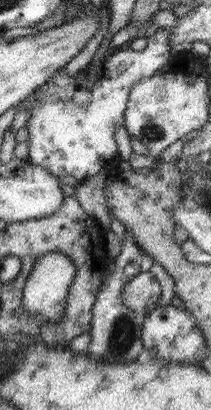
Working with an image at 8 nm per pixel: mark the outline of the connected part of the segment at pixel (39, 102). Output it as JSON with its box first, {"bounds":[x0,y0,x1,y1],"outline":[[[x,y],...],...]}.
{"bounds":[19,29,177,181],"outline":[[[158,29],[151,37],[145,38],[145,48],[142,52],[135,52],[125,45],[115,49],[113,54],[105,56],[99,64],[91,62],[84,70],[76,74],[68,74],[64,68],[54,72],[52,77],[38,86],[26,99],[19,104],[29,111],[26,124],[29,132],[29,154],[27,162],[46,168],[58,178],[64,175],[73,176],[84,181],[105,170],[108,174],[116,168],[120,161],[115,143],[115,130],[124,124],[124,112],[128,103],[131,87],[139,80],[153,76],[163,66],[166,66],[177,55],[170,45],[170,30]]]}

